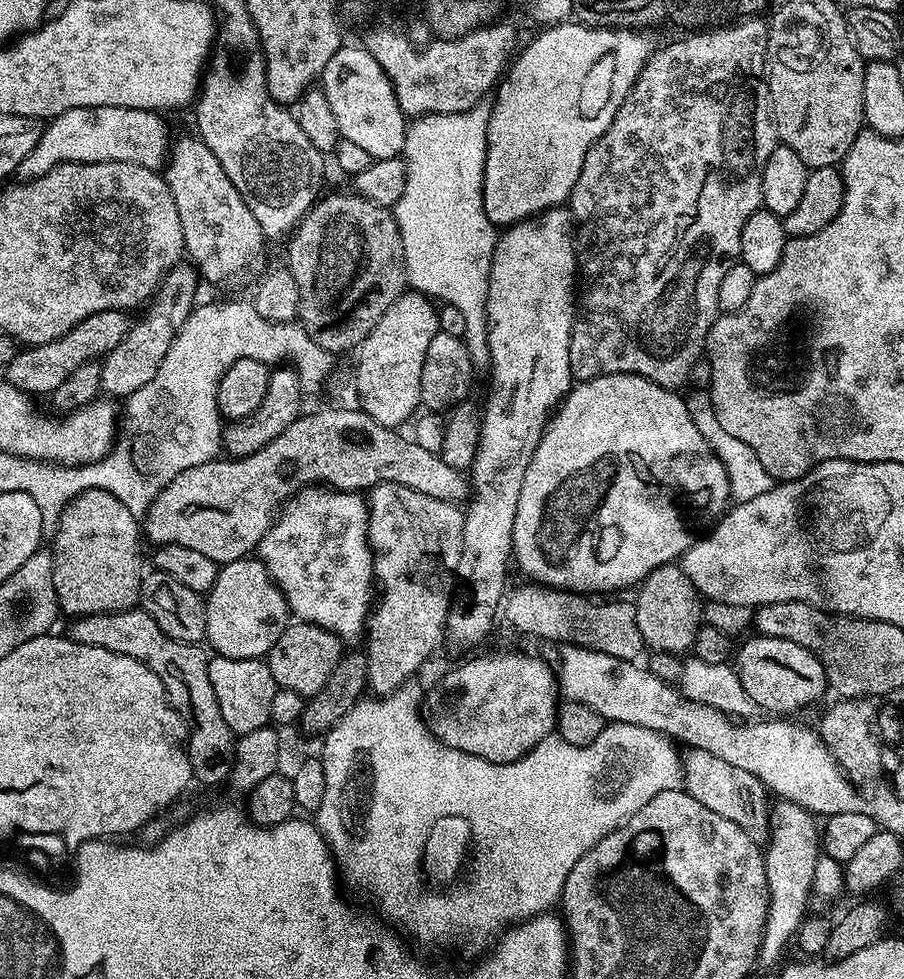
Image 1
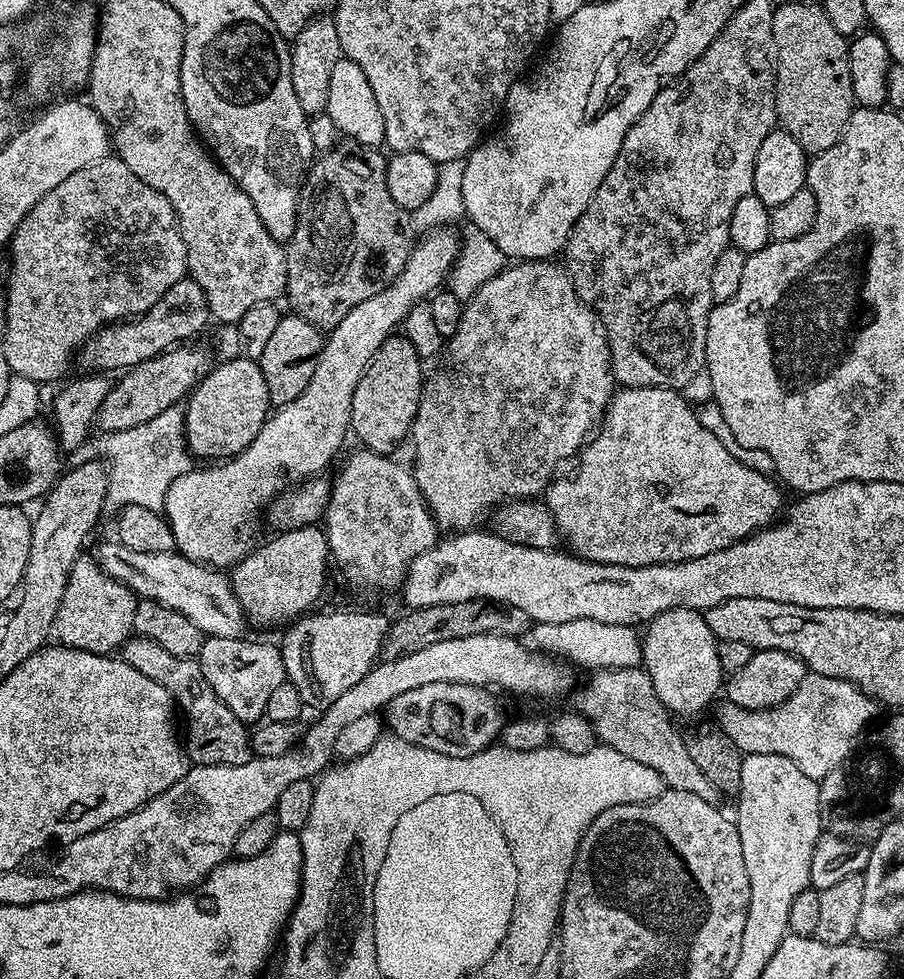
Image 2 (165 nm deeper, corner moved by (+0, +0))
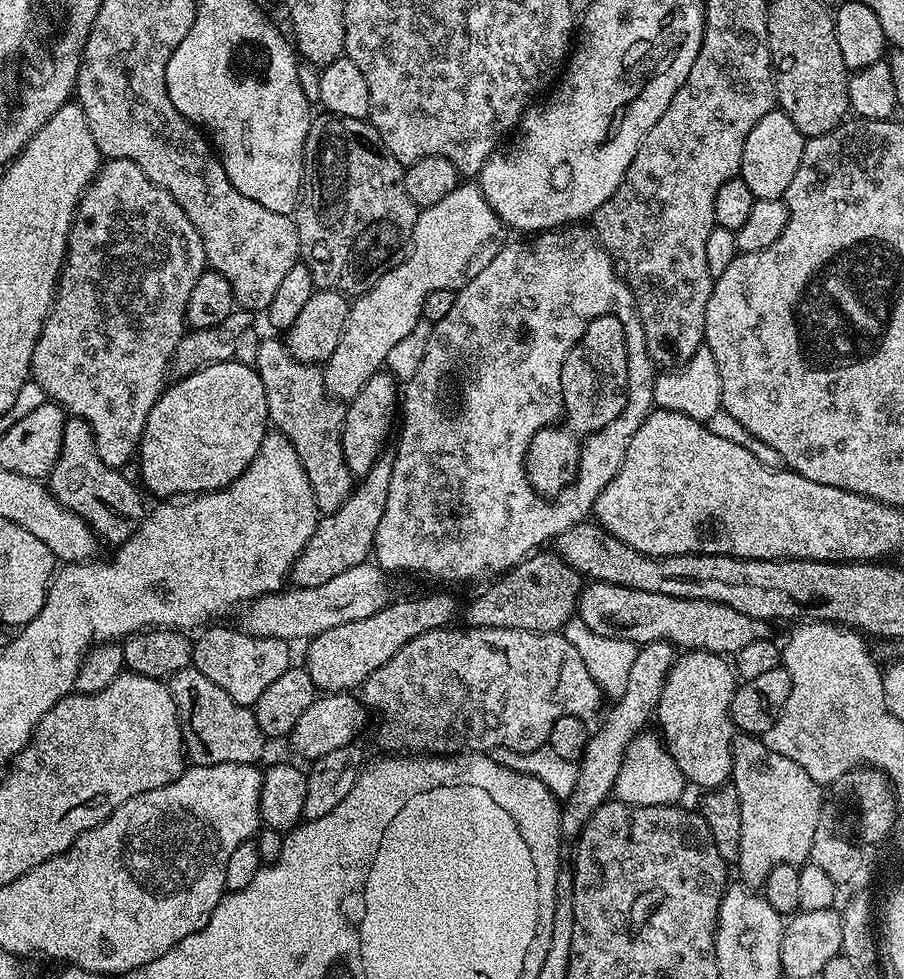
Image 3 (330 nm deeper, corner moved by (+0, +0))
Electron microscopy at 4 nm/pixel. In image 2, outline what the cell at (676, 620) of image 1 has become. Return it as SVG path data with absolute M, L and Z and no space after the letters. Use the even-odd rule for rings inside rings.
M671 608L648 621L646 631L648 633L644 632L642 636L642 667L650 674L652 693L663 702L673 717L696 716L699 712L706 711L711 706L716 691L719 688L721 691L722 669L718 662L718 650L716 649L718 641L704 620L704 612L694 608Z

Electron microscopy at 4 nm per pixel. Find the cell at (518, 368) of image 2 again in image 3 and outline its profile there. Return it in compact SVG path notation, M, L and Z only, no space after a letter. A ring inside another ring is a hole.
M577 222L563 228L549 228L547 232L537 232L527 238L516 238L516 241L505 243L494 258L490 258L490 266L478 270L474 278L470 278L456 292L454 306L450 306L446 318L435 321L431 325L432 333L428 336L428 345L420 356L420 365L412 372L408 380L408 389L402 392L402 416L404 412L404 425L400 428L400 441L394 445L396 457L392 467L390 478L390 494L386 494L386 510L378 522L378 530L374 534L372 550L374 560L385 573L392 572L417 572L420 576L433 576L436 580L472 580L475 576L484 576L487 572L492 574L503 574L516 567L521 560L529 554L535 553L537 549L547 542L555 541L557 536L574 526L583 524L589 519L593 511L598 494L606 490L606 486L618 474L618 470L624 465L626 450L630 446L630 438L642 422L651 412L654 411L652 398L652 382L654 379L654 365L647 356L644 364L640 366L640 386L638 386L638 400L632 400L632 414L619 414L609 425L595 432L590 431L583 444L583 452L580 456L580 464L574 473L572 484L562 488L562 492L556 496L541 496L536 492L534 486L528 480L525 460L527 448L531 439L543 428L555 425L564 415L563 392L562 392L562 366L570 350L582 338L586 328L590 328L600 318L632 318L632 326L640 336L640 348L648 350L646 346L646 334L640 321L640 312L636 309L636 295L632 293L632 287L623 275L618 271L618 265L601 245L591 227Z

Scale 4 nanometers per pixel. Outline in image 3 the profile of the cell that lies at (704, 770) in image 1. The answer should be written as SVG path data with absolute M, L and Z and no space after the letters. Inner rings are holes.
M445 626L438 630L430 630L426 634L418 634L390 662L378 666L370 678L362 685L362 703L365 709L376 711L380 721L376 724L376 744L388 754L427 754L430 756L455 756L461 752L483 752L491 754L498 746L506 746L506 750L534 750L543 745L550 734L550 726L563 716L589 718L600 708L602 691L582 662L582 657L564 635L555 632L527 632L526 630L502 630L501 628L469 628L467 626Z

